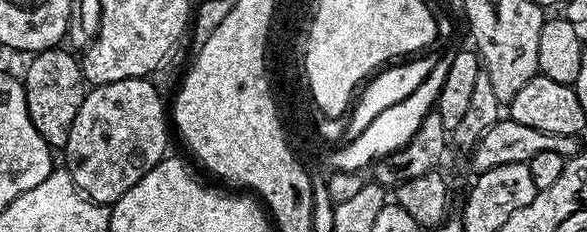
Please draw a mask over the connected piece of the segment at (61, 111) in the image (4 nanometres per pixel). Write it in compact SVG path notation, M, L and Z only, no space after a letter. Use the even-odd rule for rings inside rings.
M48 49L38 52L35 59L27 67L27 76L22 76L21 82L25 89L25 101L29 109L29 117L41 133L41 137L52 149L66 148L69 133L73 129L73 121L83 104L85 80L80 60L70 55L72 52L59 51L63 49Z

